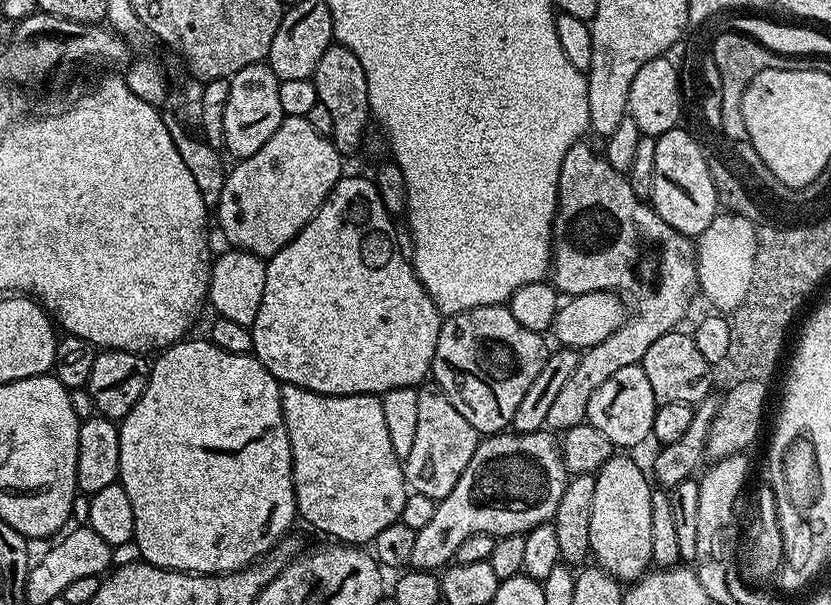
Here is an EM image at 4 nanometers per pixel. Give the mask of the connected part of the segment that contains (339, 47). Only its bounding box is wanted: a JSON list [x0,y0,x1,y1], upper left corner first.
[310,43,370,154]

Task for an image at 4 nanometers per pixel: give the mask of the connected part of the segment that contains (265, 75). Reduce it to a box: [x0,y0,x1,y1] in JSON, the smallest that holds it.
[222,63,284,161]

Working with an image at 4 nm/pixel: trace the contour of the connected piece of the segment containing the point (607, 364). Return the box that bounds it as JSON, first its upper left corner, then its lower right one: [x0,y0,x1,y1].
[544,142,698,434]

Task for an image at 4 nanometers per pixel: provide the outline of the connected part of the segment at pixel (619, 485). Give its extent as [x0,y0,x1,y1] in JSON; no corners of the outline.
[590,454,654,582]

